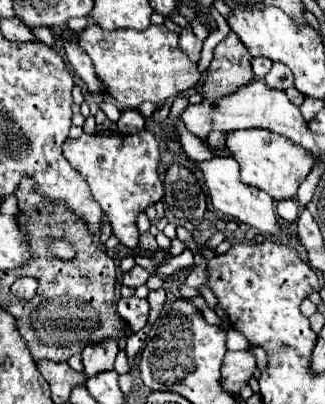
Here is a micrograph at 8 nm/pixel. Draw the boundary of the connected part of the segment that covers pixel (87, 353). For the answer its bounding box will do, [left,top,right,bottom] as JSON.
[82,338,118,376]

